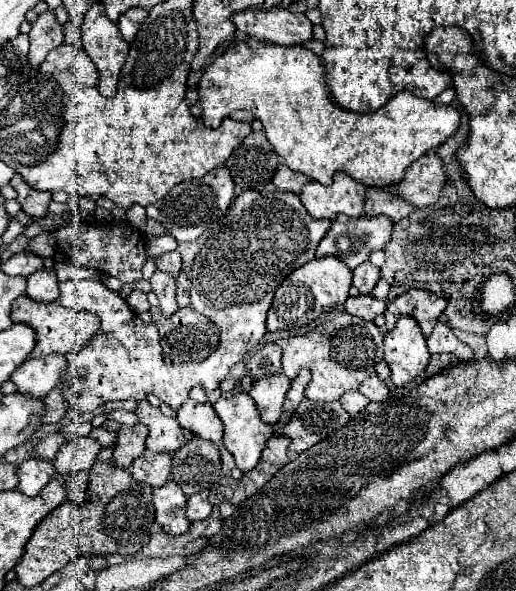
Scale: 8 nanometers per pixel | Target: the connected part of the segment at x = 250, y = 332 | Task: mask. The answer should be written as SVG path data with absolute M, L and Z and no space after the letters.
M273 183L265 185L259 191L245 189L235 199L235 203L229 207L229 213L223 217L219 229L205 241L205 245L197 253L193 267L191 267L191 307L193 307L193 311L205 315L209 321L213 321L217 325L219 347L215 351L211 351L211 355L209 355L209 351L191 349L187 359L193 363L187 361L187 363L169 367L163 361L163 355L153 355L153 323L149 327L137 315L133 315L129 323L125 323L121 327L111 327L109 339L105 341L105 351L95 351L95 339L91 339L91 343L87 343L79 353L73 353L67 357L67 369L61 375L59 387L65 393L69 411L91 413L99 405L105 405L111 401L125 401L125 399L141 401L143 397L147 397L147 393L155 393L161 399L161 403L165 403L177 411L185 403L185 399L193 387L203 387L205 391L217 389L221 379L227 377L229 369L235 363L243 361L247 351L251 349L251 345L255 347L257 341L267 333L265 315L271 307L275 289L283 283L283 279L289 273L293 273L301 265L315 259L315 249L317 249L319 241L325 237L329 227L331 227L331 221L327 221L327 219L309 219L307 217L307 211L303 209L299 195L277 191Z

